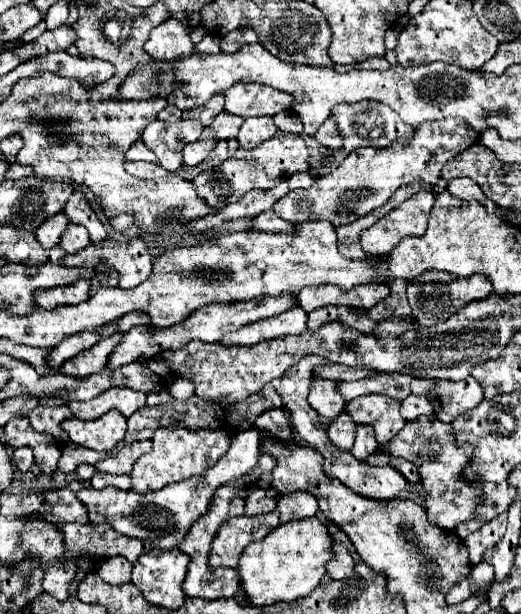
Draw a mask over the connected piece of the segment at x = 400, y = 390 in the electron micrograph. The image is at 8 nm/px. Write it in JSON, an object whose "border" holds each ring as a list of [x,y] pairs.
{"border":[[[377,372],[375,376],[367,376],[359,382],[339,382],[337,386],[347,402],[359,396],[367,396],[367,394],[385,394],[395,400],[405,400],[411,394],[409,390],[411,380],[413,376],[407,376],[407,374]]]}

